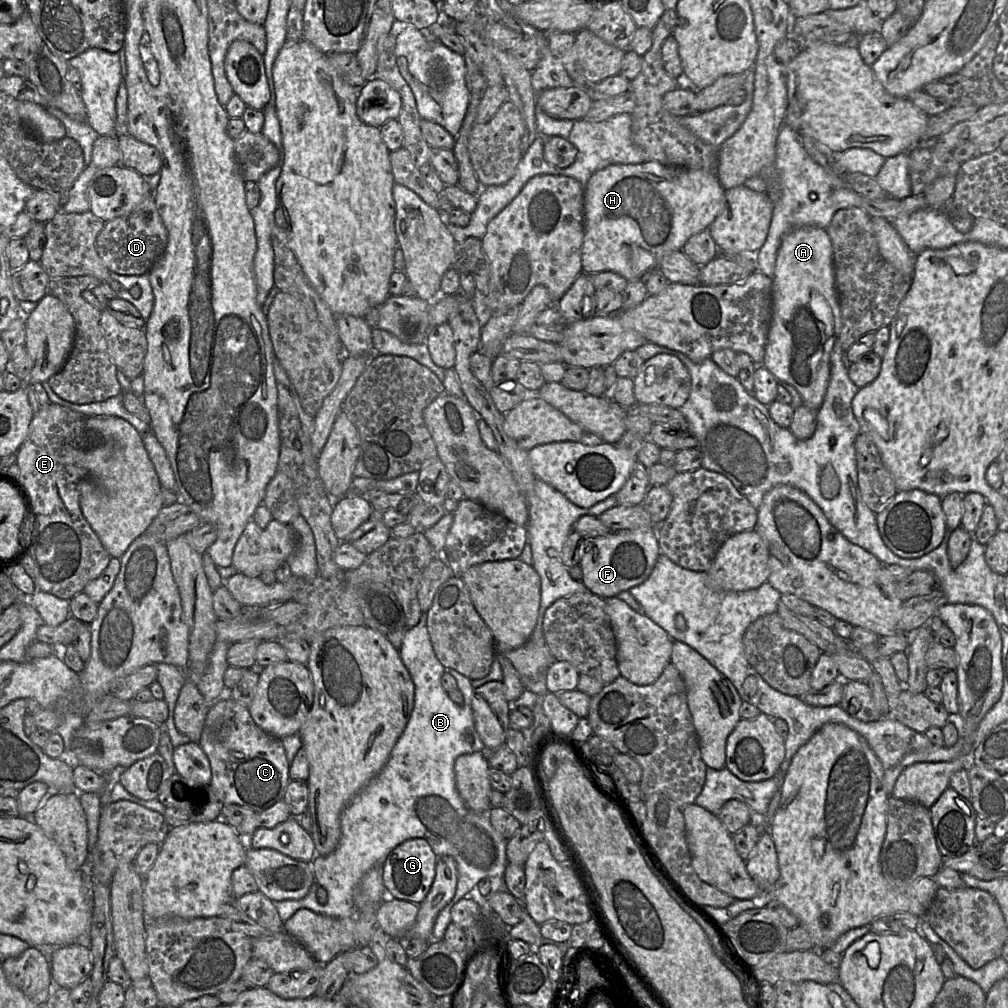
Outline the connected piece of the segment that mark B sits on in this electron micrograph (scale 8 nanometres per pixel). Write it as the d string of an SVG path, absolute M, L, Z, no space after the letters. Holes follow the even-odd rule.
M422 613L419 623L412 627L407 628L404 633L402 646L399 650L399 654L401 657L402 662L404 663L405 667L407 668L408 672L411 675L411 678L414 683L414 707L409 718L409 721L402 733L402 735L397 740L390 757L383 767L383 769L352 799L349 805L345 808L341 816L341 837L338 846L336 849L326 856L316 855L315 858L312 860L312 869L314 872L315 883L312 884L309 892L307 895L299 900L282 900L282 901L274 901L275 908L277 909L278 915L283 923L285 923L291 916L293 916L296 911L300 909L309 909L312 912L317 914L335 917L335 918L349 918L355 915L355 906L354 906L354 899L353 893L354 889L361 880L361 878L375 866L383 865L386 858L389 854L400 844L403 842L413 839L413 838L423 838L425 839L429 845L431 846L433 852L437 857L442 856L450 856L452 857L457 865L458 871L458 881L457 885L458 889L454 895L454 898L451 900L451 903L457 903L460 899L464 898L468 895L473 888L483 879L489 879L491 881L491 894L497 891L508 891L507 887L504 883L503 876L508 864L507 854L506 854L506 845L507 841L502 836L500 836L490 821L490 812L473 812L469 810L463 800L461 799L455 783L455 774L454 774L454 763L458 756L463 754L471 754L475 752L487 752L485 750L485 746L477 733L475 726L474 726L474 719L472 715L472 708L471 705L467 705L463 703L463 705L458 705L454 703L446 691L444 690L441 684L442 675L445 673L446 668L440 663L438 658L435 655L433 650L433 646L430 640L429 632L427 629L427 614ZM318 886L323 887L326 889L328 894L328 899L325 904L320 904L316 897L316 891Z

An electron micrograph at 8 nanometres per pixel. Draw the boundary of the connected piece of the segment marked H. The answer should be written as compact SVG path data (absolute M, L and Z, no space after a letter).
M647 160L639 164L611 164L596 171L584 190L583 273L612 271L629 282L646 282L651 273L658 271L668 253L682 250L691 236L709 228L721 212L724 201L725 189L718 176L703 170L666 166Z

